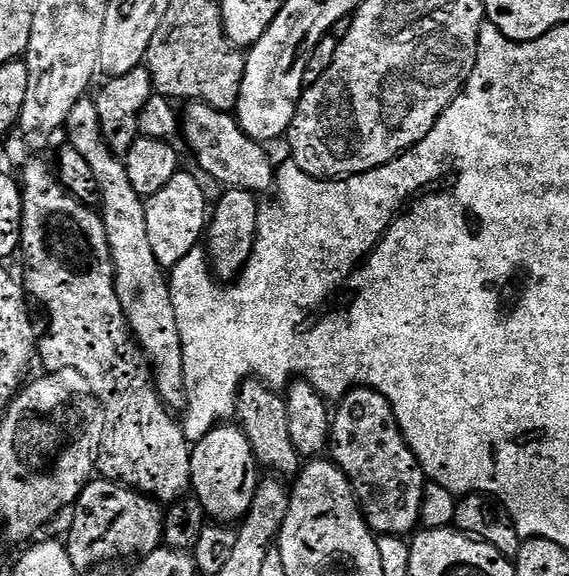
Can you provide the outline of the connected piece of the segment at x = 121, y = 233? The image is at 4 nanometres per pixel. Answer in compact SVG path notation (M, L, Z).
M83 99L75 103L75 107L71 107L71 115L65 120L65 129L69 133L68 144L73 145L75 151L83 155L83 159L87 159L98 181L98 191L101 193L99 212L113 256L114 290L122 305L132 340L142 354L149 356L153 364L152 376L155 378L157 393L165 399L176 393L178 396L183 385L181 340L165 271L155 259L150 240L147 239L144 198L137 194L135 187L131 187L124 160L110 149L101 133L96 100Z

